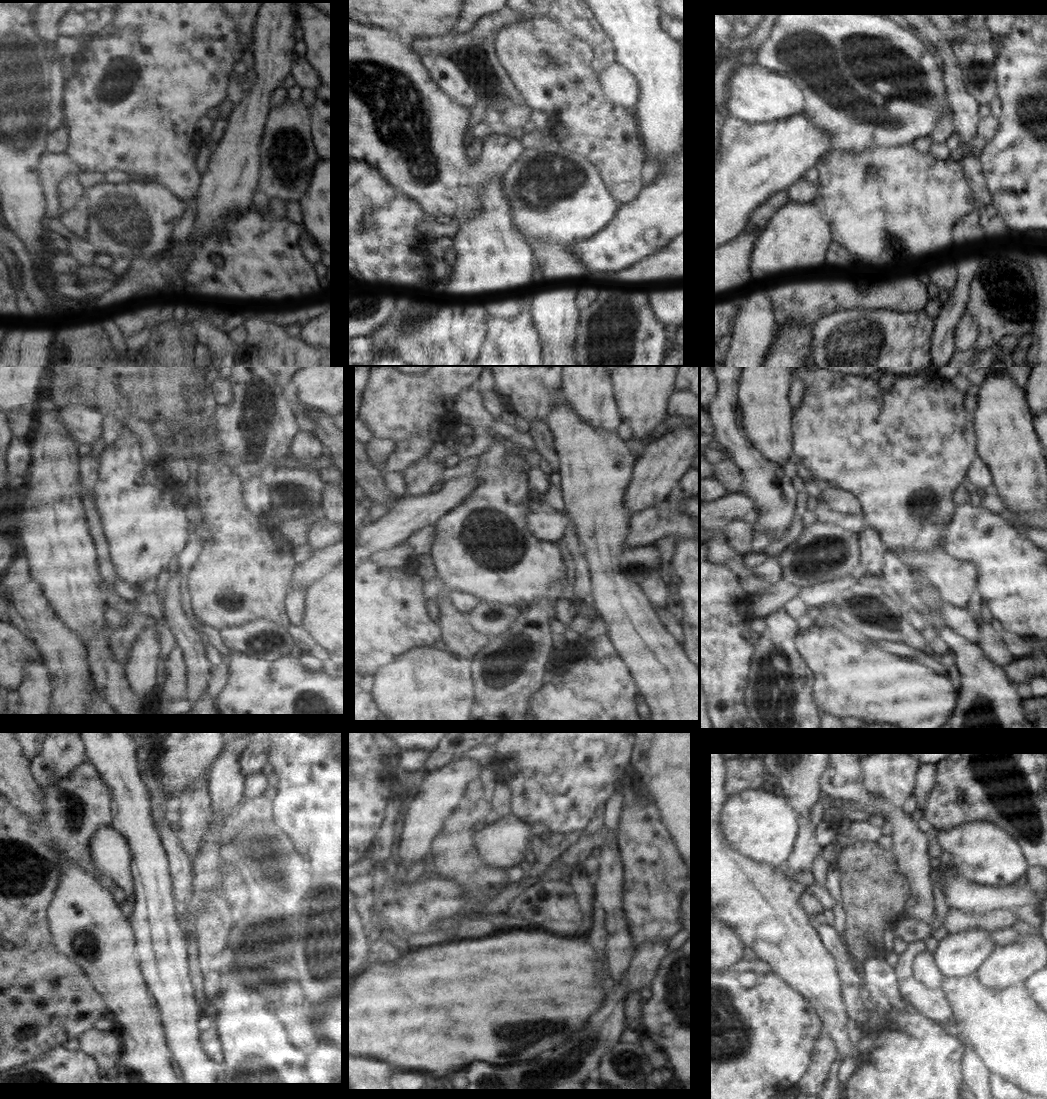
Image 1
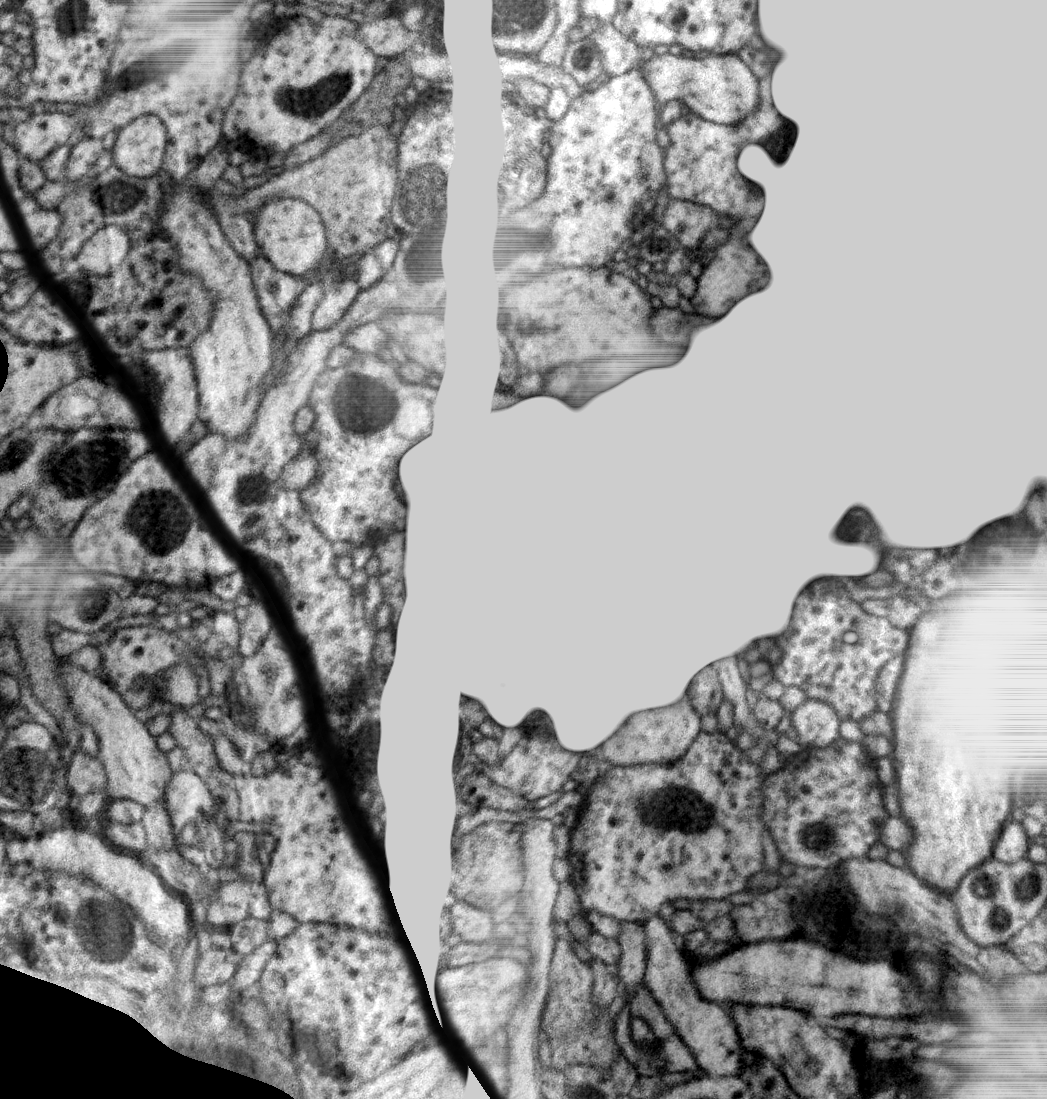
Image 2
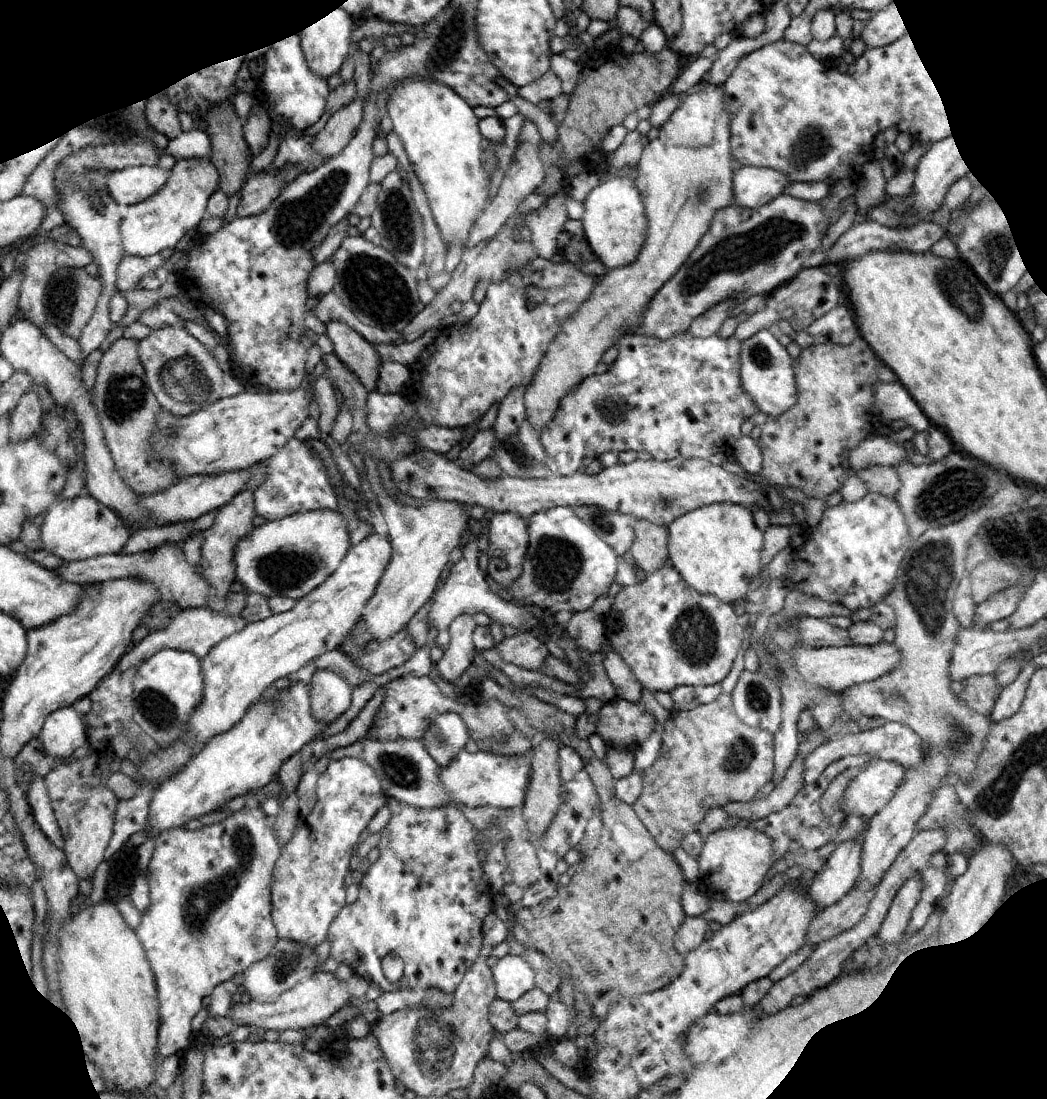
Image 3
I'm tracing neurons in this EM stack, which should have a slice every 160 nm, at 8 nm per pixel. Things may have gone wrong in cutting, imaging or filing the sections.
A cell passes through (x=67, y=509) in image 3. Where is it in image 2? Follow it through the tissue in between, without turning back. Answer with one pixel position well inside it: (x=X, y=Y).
(x=291, y=236)

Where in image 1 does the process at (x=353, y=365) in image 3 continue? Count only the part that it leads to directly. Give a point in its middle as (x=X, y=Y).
(x=733, y=507)

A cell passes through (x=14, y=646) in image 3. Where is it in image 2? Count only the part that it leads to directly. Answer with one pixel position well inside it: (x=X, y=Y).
(x=140, y=150)

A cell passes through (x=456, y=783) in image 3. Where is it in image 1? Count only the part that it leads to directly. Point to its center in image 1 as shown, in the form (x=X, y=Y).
(x=327, y=384)

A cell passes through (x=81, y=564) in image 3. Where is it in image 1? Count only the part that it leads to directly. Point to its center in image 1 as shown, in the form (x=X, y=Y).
(x=719, y=278)

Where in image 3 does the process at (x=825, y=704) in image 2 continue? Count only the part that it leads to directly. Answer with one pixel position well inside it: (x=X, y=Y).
(x=766, y=374)

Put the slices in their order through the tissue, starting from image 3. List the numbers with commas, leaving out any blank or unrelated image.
3, 1, 2

